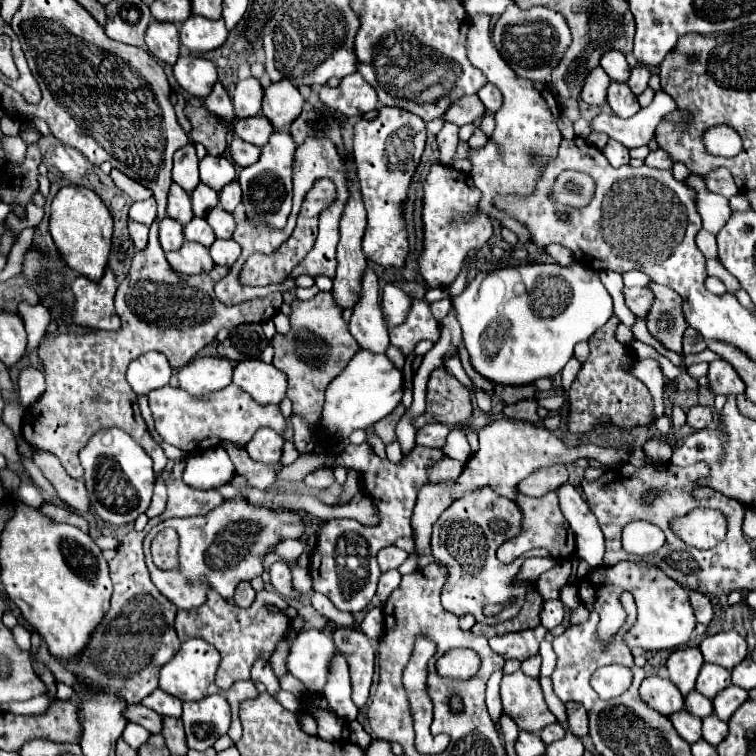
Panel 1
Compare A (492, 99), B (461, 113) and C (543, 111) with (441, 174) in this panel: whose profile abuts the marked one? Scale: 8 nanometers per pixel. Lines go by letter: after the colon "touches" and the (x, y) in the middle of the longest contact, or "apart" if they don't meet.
A: apart
B: apart
C: touches (480, 197)

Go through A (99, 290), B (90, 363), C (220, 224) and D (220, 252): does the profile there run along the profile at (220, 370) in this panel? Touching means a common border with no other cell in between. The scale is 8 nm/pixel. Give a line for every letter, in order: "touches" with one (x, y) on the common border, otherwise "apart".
A: apart
B: touches (186, 364)
C: apart
D: apart

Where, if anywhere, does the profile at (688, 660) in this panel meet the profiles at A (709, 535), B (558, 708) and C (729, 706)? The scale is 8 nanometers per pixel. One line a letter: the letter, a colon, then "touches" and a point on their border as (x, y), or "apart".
A: apart
B: apart
C: apart

